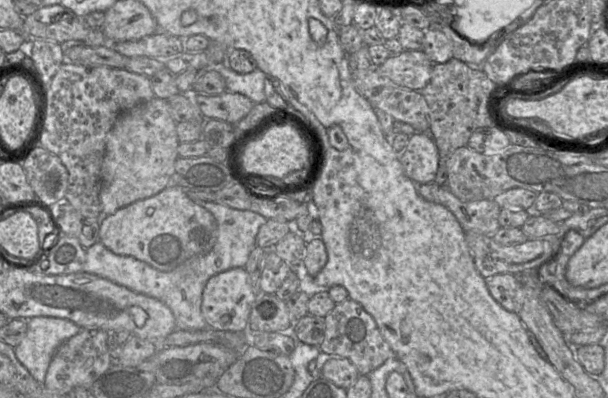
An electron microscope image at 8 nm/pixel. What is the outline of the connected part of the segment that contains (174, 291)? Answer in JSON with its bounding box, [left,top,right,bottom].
[83,200,267,330]

